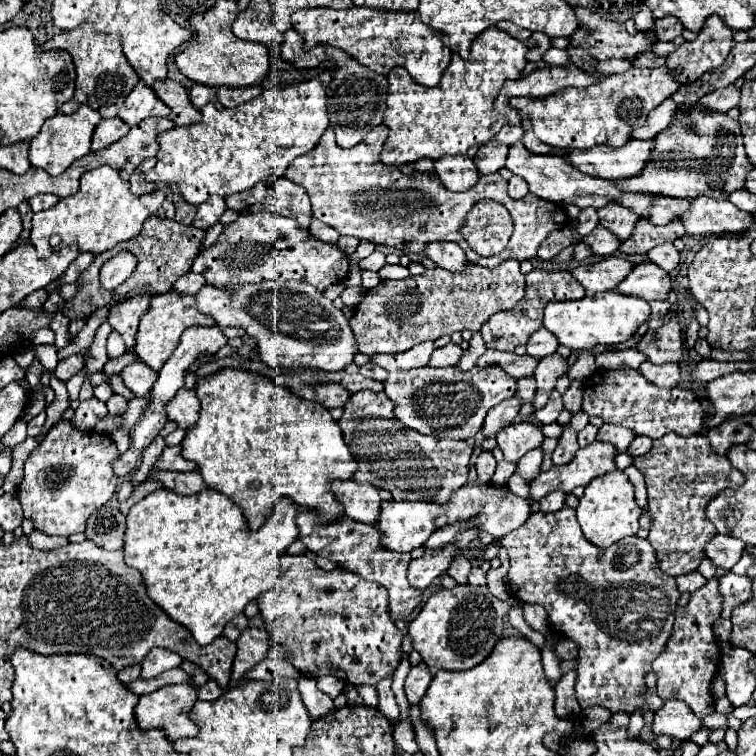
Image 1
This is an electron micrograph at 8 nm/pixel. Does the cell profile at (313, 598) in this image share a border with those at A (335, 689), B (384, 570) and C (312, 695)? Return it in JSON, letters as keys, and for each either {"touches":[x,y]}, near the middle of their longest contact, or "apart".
{"A":{"touches":[334,676]},"B":{"touches":[374,582]},"C":{"touches":[307,676]}}

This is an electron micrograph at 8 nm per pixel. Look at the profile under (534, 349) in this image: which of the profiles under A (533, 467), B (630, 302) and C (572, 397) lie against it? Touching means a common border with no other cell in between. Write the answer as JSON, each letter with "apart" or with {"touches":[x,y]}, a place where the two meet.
{"A":"apart","B":{"touches":[552,334]},"C":"apart"}

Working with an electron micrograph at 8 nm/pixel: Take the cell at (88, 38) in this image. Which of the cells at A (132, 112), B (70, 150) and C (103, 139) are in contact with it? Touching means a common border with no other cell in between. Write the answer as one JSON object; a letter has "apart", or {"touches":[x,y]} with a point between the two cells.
{"A":{"touches":[126,97]},"B":{"touches":[79,106]},"C":{"touches":[109,117]}}

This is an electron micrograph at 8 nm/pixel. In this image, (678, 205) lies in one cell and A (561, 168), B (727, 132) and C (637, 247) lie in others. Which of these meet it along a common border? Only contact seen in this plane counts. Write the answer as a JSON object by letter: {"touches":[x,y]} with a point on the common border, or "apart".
{"A":{"touches":[650,207]},"B":{"touches":[674,197]},"C":{"touches":[662,225]}}

